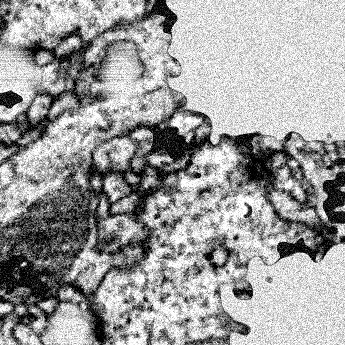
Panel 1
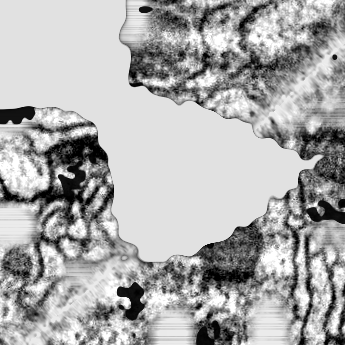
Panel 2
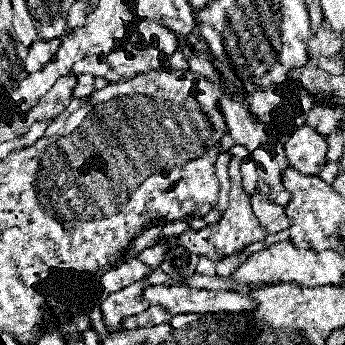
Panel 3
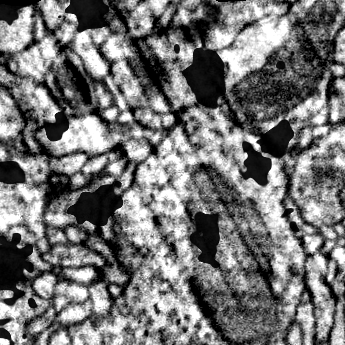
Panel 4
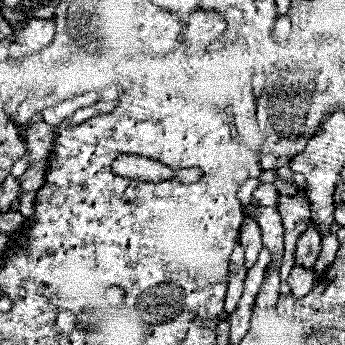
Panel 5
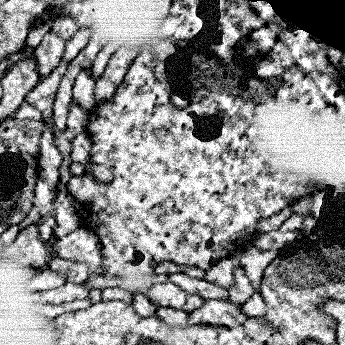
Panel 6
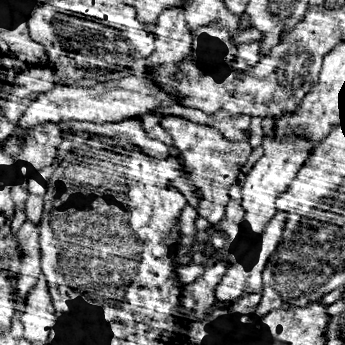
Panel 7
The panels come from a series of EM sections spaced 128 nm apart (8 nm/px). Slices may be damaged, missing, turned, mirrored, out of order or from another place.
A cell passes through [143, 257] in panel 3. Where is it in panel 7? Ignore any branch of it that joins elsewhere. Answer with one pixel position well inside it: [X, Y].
[188, 273]

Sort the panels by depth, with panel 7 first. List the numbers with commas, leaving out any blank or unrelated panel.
7, 3, 4, 2, 5, 6, 1

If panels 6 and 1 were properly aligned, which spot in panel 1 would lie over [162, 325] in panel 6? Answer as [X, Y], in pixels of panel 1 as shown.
[161, 104]

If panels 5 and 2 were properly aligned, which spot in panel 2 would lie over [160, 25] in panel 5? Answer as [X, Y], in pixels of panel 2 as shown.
[215, 54]

